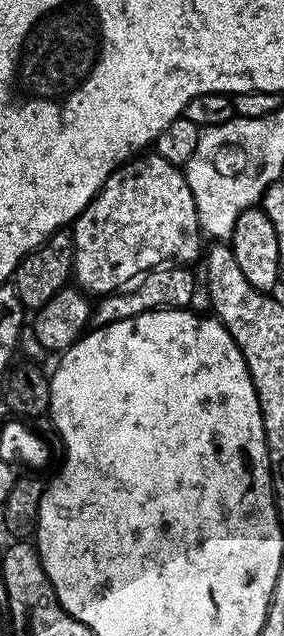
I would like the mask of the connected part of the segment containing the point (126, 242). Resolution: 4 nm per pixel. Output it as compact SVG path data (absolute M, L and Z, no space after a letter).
M138 154L131 160L125 161L120 168L116 168L107 178L107 182L97 191L97 196L77 215L77 219L71 225L71 235L73 237L73 275L76 287L84 290L86 293L94 294L113 294L118 290L124 289L125 284L136 281L145 275L146 272L153 271L154 268L160 268L168 265L170 262L180 262L182 265L192 265L192 260L202 255L203 244L201 248L201 240L203 241L203 233L197 223L197 207L195 206L195 198L191 194L191 186L187 186L185 181L185 173L180 167L171 162L167 162L167 158L159 158L155 154Z

